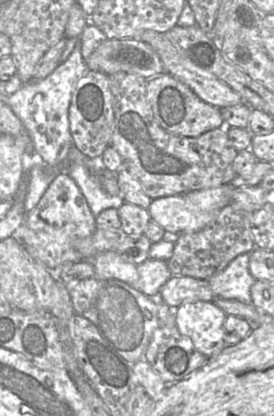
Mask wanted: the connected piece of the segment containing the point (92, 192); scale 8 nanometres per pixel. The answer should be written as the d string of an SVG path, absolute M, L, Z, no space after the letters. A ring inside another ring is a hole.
M73 144L69 150L65 172L78 185L95 217L103 210L117 209L125 203L120 194L111 196L103 189L100 183L103 170L100 159L88 158Z

